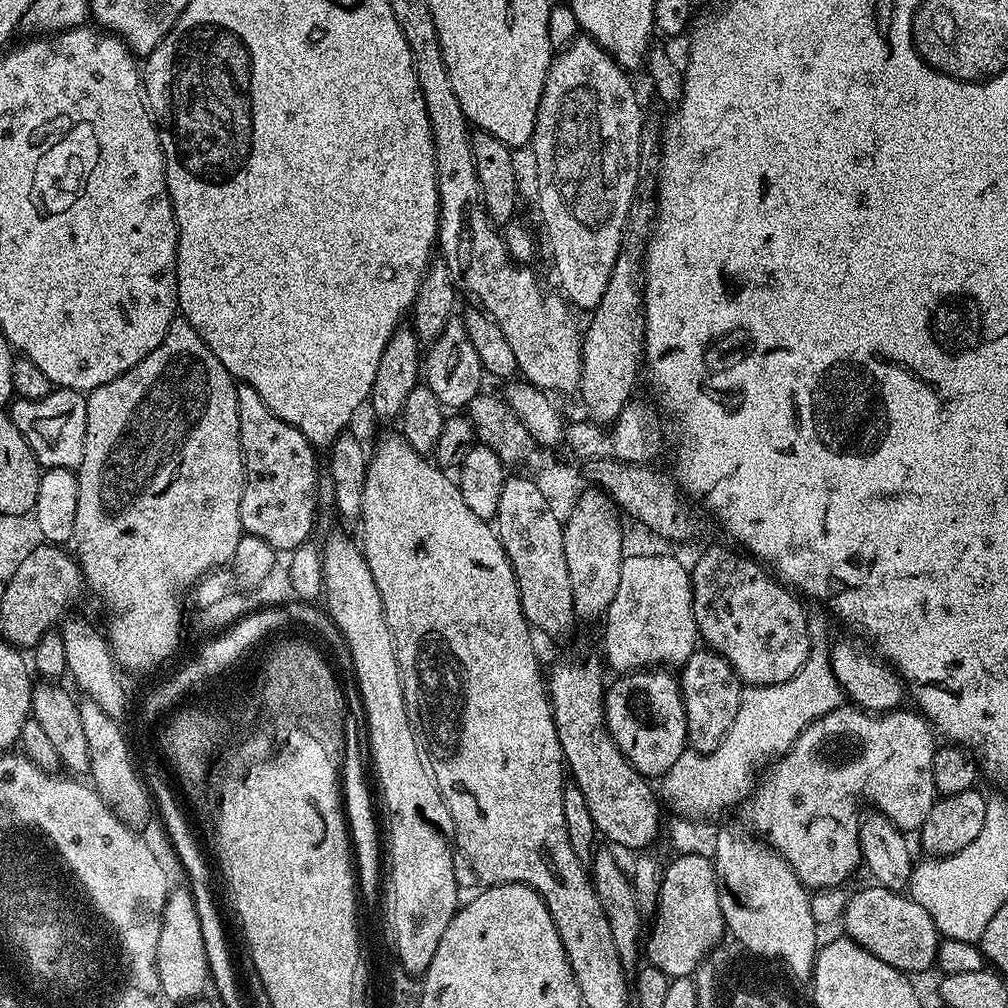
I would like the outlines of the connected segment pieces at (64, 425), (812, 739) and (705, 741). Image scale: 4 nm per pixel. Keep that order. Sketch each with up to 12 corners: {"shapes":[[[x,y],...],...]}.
{"shapes":[[[53,387],[10,415],[41,469],[79,469],[88,397]],[[916,710],[805,723],[743,823],[809,890],[861,867],[869,800],[912,834],[938,799]],[[700,646],[679,669],[688,748],[718,750],[740,676]]]}

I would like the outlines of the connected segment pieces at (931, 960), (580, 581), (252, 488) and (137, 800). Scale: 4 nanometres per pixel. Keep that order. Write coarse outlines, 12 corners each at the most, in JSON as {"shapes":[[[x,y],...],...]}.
{"shapes":[[[864,888],[847,897],[843,935],[913,974],[942,939],[911,895]],[[591,487],[563,521],[566,570],[581,621],[618,594],[621,513]],[[237,383],[240,526],[291,554],[318,524],[317,449]],[[79,701],[91,787],[123,824],[148,816],[121,721]]]}

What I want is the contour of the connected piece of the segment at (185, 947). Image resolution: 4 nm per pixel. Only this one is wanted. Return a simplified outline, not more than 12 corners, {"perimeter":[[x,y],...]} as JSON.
{"perimeter":[[173,887],[156,969],[165,1001],[203,997],[210,973],[191,887]]}

